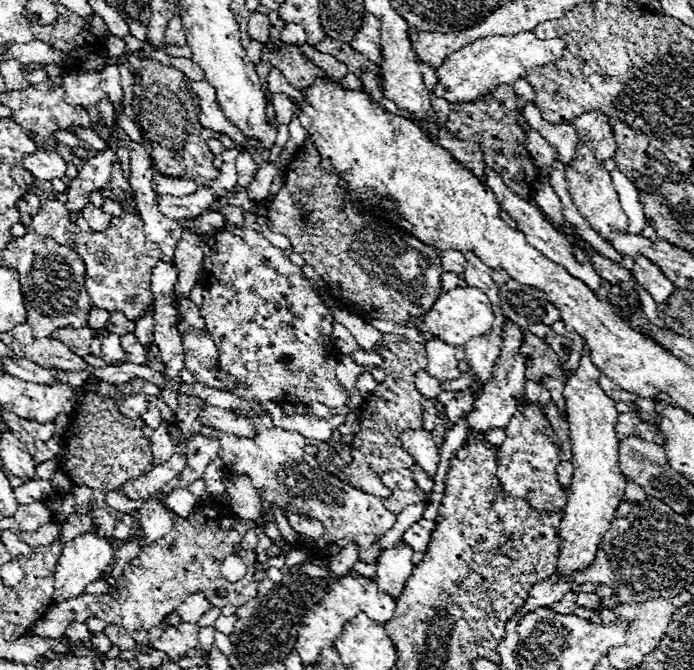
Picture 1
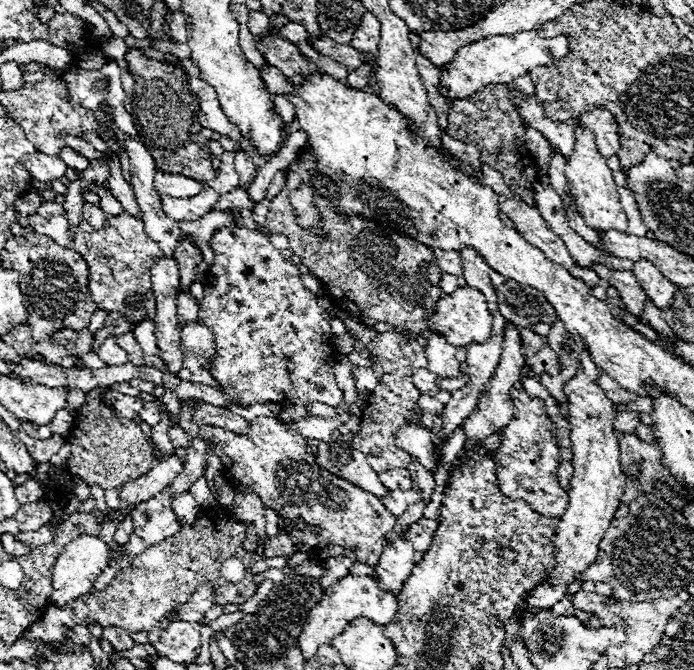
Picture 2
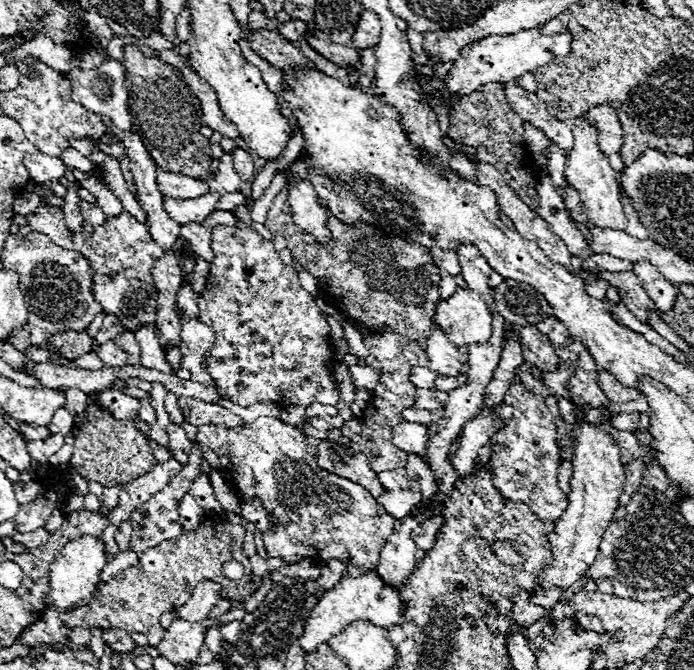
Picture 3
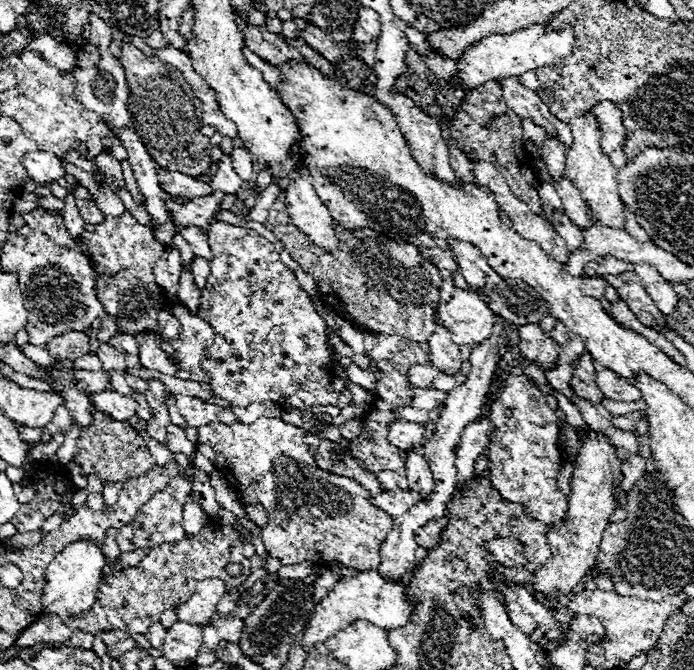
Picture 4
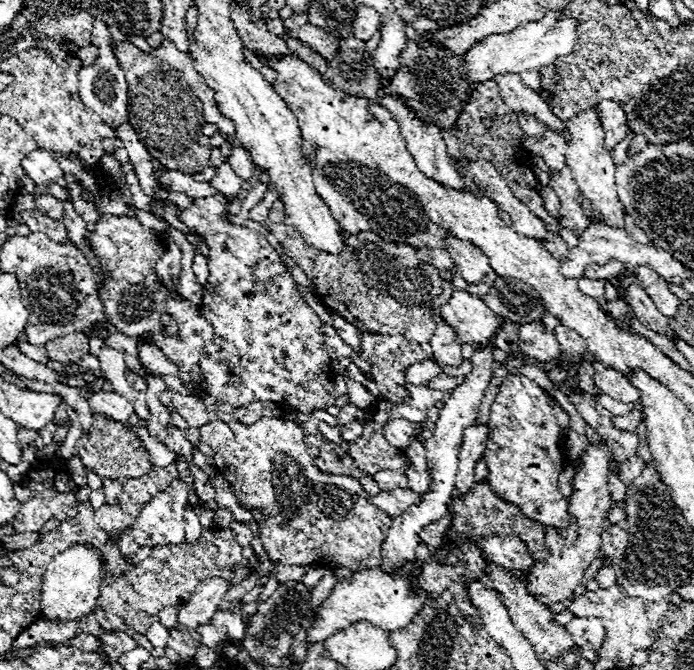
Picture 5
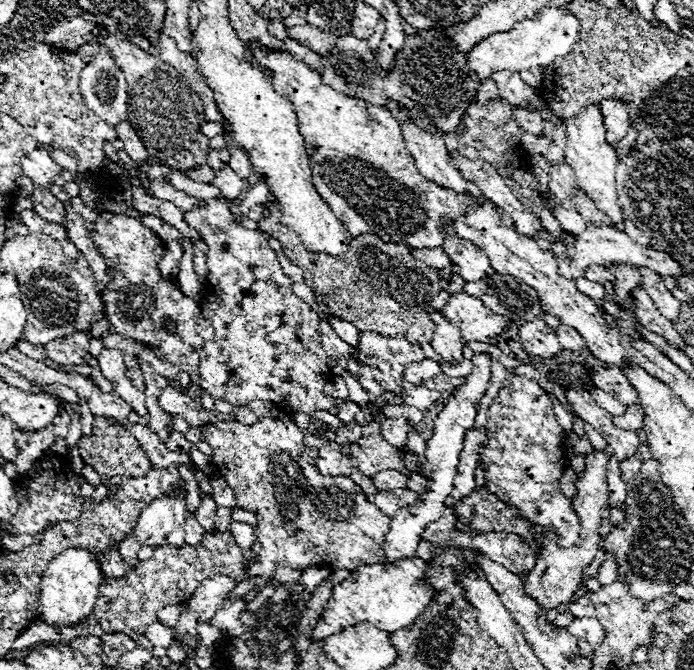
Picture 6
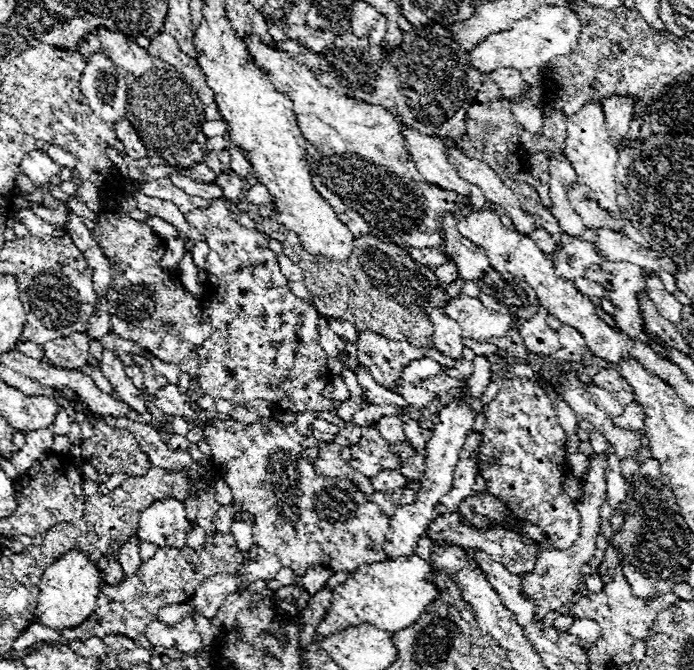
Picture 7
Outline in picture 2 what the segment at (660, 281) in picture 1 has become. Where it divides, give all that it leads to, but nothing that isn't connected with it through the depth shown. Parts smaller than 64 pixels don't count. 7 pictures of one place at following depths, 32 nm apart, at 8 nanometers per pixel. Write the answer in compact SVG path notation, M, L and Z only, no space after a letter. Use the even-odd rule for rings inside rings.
M638 260L634 262L632 272L658 308L670 308L676 286L670 284L654 264L650 264L648 260Z

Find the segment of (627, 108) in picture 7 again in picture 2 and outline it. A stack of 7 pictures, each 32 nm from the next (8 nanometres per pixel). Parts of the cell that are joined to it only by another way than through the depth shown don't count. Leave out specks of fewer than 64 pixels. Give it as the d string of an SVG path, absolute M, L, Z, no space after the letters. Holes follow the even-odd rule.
M594 108L594 110L586 112L586 114L582 114L580 122L594 130L596 144L598 144L598 150L600 150L602 156L610 158L612 154L616 154L620 150L618 124L616 124L614 116L606 108Z

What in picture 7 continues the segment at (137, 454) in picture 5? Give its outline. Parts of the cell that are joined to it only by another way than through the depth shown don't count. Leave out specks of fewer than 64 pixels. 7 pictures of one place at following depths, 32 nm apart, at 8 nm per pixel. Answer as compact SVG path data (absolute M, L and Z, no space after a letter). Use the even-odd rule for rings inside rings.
M98 420L94 424L94 438L82 440L82 456L98 472L114 474L126 472L130 476L142 476L152 466L148 456L138 446L134 434L112 428Z

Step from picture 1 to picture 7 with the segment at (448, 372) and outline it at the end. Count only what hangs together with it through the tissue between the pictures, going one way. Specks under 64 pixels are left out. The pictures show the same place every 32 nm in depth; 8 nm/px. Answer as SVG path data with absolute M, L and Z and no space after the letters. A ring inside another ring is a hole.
M438 306L434 308L434 312L430 312L430 320L434 324L434 346L436 350L440 350L444 356L448 358L462 358L462 334L460 334L460 328L458 328L458 322L452 320L450 316L444 314L444 308Z

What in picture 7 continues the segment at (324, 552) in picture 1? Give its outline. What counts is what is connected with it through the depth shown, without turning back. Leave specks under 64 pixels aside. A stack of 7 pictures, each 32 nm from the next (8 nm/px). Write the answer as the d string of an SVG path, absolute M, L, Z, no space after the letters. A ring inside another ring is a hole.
M258 418L254 424L216 420L212 426L204 428L204 434L204 442L212 448L214 468L228 484L234 498L232 508L218 510L214 530L230 532L234 514L248 512L256 522L252 524L252 536L260 552L254 562L240 566L238 576L218 574L204 582L204 586L200 584L188 602L193 607L193 614L180 620L176 626L168 626L158 620L150 622L144 636L152 646L178 648L184 654L198 654L202 650L202 638L194 630L194 614L198 612L212 619L230 592L256 580L268 582L280 568L290 568L298 578L304 576L312 564L326 564L336 572L340 570L352 574L362 564L382 562L388 558L384 542L390 518L378 508L378 504L368 502L366 494L362 494L348 478L318 476L312 460L304 452L304 446L288 434L286 424L273 418Z

